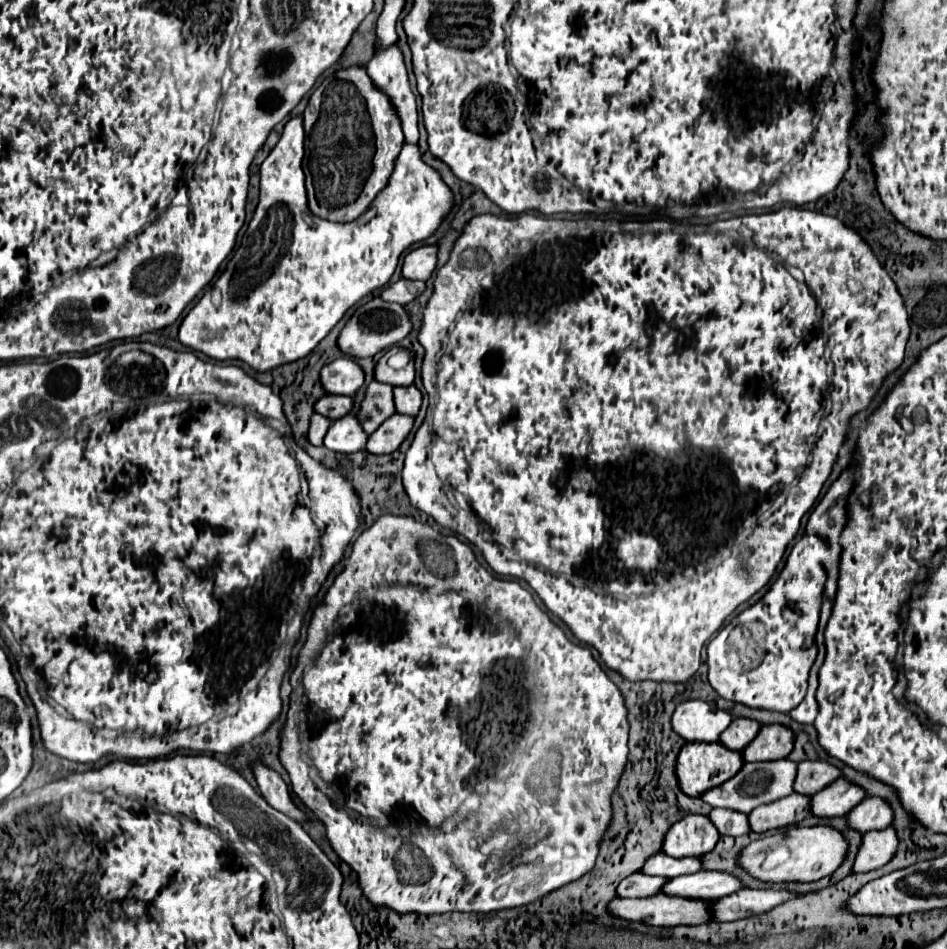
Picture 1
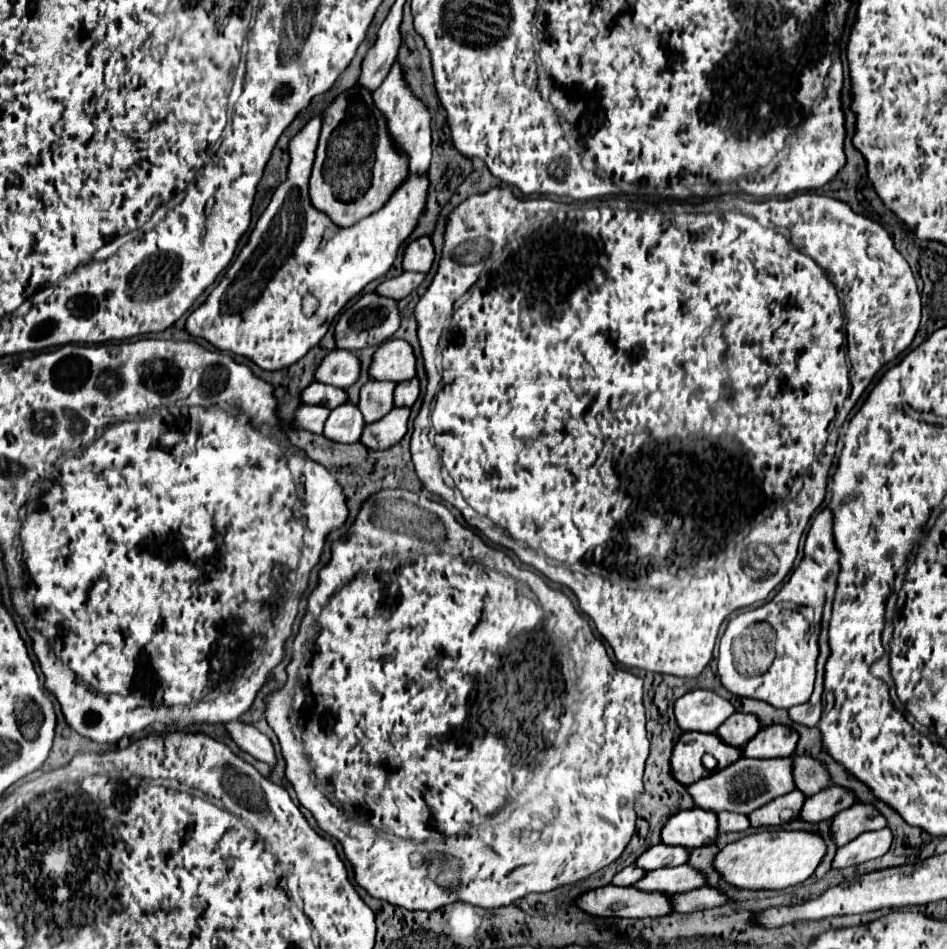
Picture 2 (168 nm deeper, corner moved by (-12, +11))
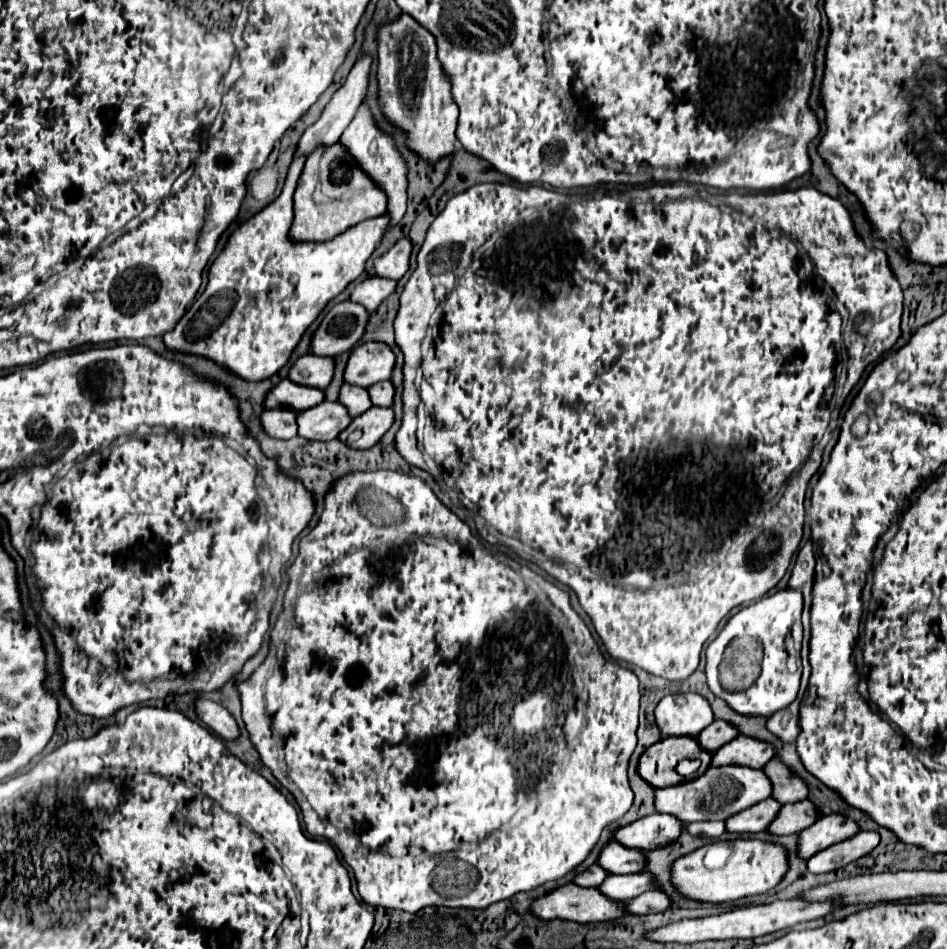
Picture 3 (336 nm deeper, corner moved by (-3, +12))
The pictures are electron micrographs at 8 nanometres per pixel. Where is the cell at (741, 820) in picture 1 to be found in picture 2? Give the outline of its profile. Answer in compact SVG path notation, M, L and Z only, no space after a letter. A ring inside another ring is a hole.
M718 813L718 831L746 831L750 827L748 817L738 813Z

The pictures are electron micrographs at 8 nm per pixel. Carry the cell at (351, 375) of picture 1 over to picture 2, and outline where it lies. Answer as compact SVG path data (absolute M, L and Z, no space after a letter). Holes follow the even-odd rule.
M334 349L328 353L316 369L314 381L324 385L334 385L340 389L348 389L360 375L360 361L352 351Z

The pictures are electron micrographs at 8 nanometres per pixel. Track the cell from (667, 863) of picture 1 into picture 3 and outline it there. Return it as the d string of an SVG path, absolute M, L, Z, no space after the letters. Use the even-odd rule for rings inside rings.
M613 840L603 848L597 864L611 874L637 874L647 868L647 858L645 858L645 850L627 848Z

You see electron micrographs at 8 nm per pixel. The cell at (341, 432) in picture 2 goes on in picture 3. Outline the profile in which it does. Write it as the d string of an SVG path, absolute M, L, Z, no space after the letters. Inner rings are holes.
M325 400L323 404L317 404L315 408L303 410L297 416L299 424L299 436L307 440L333 440L351 424L351 416L347 408L339 402Z

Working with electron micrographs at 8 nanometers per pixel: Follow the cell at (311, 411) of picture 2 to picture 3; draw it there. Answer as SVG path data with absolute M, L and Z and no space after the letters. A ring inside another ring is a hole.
M265 410L261 414L261 422L263 428L269 436L273 438L281 438L281 440L289 440L293 436L297 436L297 420L295 420L295 412L291 410Z

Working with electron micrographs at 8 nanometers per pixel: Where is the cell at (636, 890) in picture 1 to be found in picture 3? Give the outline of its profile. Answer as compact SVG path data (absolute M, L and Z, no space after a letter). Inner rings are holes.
M593 864L589 870L585 870L585 872L581 872L581 874L577 874L575 876L575 884L579 884L579 886L601 886L601 882L607 878L607 870L605 868L601 868L599 864Z

